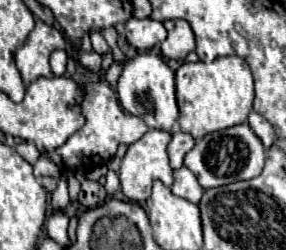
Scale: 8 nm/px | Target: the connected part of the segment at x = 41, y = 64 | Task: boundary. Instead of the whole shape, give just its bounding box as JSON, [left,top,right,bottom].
[16,21,64,85]

